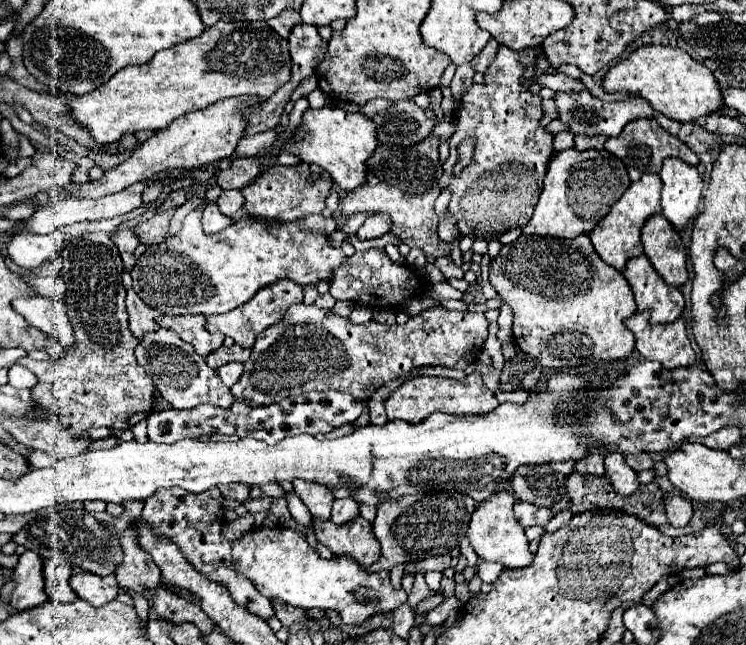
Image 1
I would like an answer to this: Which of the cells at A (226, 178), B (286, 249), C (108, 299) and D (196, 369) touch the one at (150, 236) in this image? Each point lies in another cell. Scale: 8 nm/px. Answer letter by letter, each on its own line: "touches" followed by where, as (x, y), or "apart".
A: apart
B: touches (158, 243)
C: apart
D: apart

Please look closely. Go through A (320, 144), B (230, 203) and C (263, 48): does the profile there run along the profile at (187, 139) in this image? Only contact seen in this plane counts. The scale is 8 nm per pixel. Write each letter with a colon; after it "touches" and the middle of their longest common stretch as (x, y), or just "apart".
A: apart
B: apart
C: touches (209, 105)

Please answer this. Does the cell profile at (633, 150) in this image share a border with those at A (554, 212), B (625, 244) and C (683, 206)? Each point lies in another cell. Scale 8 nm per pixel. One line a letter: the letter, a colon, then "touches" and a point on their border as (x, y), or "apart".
A: touches (619, 160)
B: touches (644, 174)
C: touches (678, 159)

